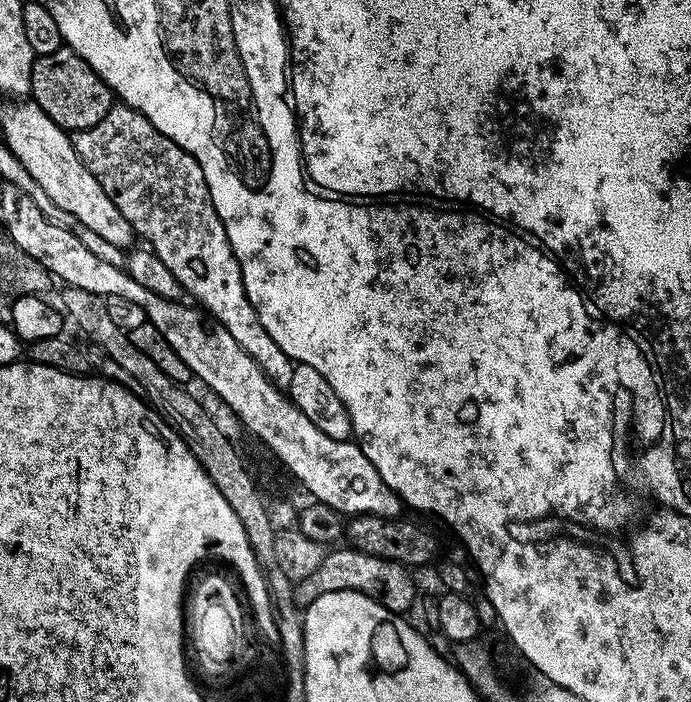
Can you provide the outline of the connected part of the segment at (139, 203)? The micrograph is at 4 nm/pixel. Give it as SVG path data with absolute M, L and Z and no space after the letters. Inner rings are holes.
M122 103L113 106L98 126L75 133L74 143L110 202L122 210L122 218L130 222L137 237L166 262L166 270L174 274L185 293L227 330L281 390L287 389L294 361L266 334L266 326L258 322L258 314L250 306L250 298L246 298L236 255L226 238L222 218L214 210L200 163L166 138L141 112Z

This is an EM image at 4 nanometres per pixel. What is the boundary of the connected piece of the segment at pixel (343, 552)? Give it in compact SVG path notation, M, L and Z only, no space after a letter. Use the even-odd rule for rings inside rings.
M351 546L343 547L332 550L337 550L337 552L329 551L324 557L322 566L318 566L318 570L314 570L314 574L310 574L310 578L302 578L295 585L294 595L297 604L310 605L322 594L331 592L361 592L374 598L392 612L407 613L407 608L416 600L416 584L412 581L413 573L405 565L395 564L392 560L371 556Z

